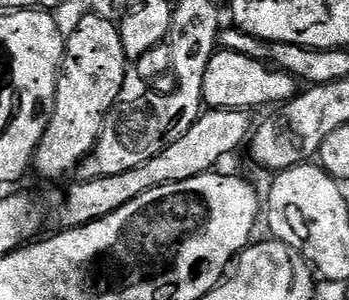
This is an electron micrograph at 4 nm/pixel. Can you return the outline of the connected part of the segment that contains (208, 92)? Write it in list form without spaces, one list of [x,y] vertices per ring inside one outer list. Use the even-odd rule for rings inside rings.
[[[218,50],[208,62],[205,71],[203,105],[210,110],[219,108],[255,110],[254,108],[262,108],[265,104],[282,106],[294,99],[299,88],[299,81],[286,72],[279,72],[252,58],[244,58],[244,54]]]

